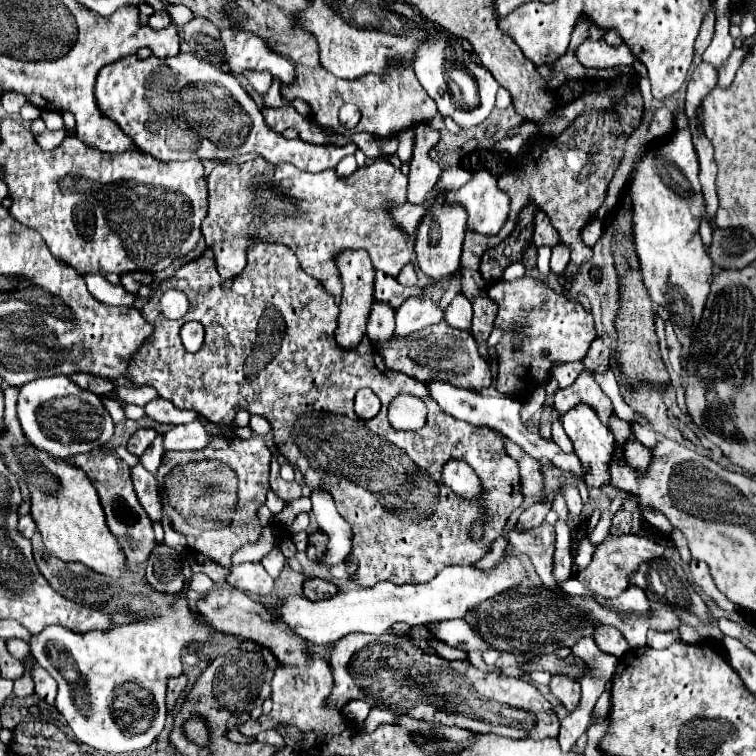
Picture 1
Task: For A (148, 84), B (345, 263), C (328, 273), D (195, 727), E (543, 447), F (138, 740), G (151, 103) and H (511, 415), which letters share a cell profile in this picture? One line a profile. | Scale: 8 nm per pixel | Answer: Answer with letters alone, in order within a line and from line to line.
A G
B
C
D
E H
F

